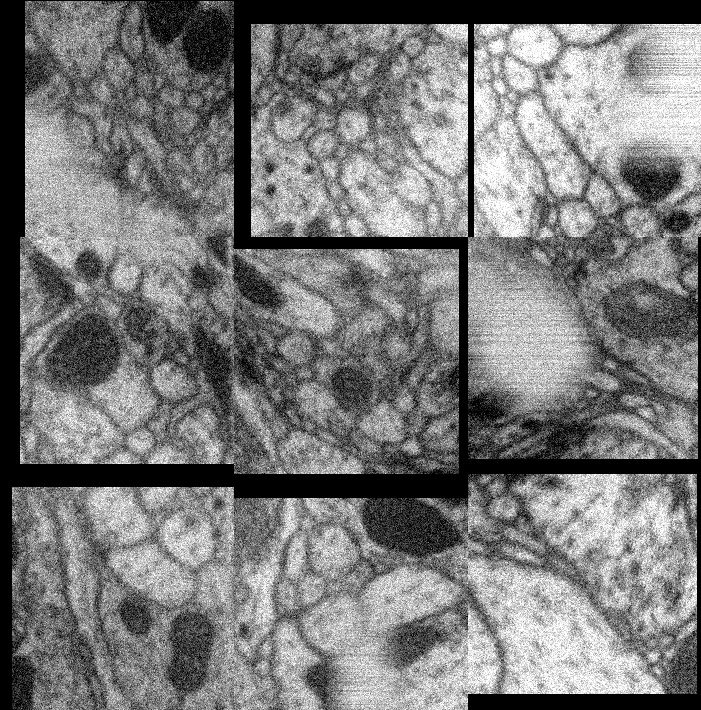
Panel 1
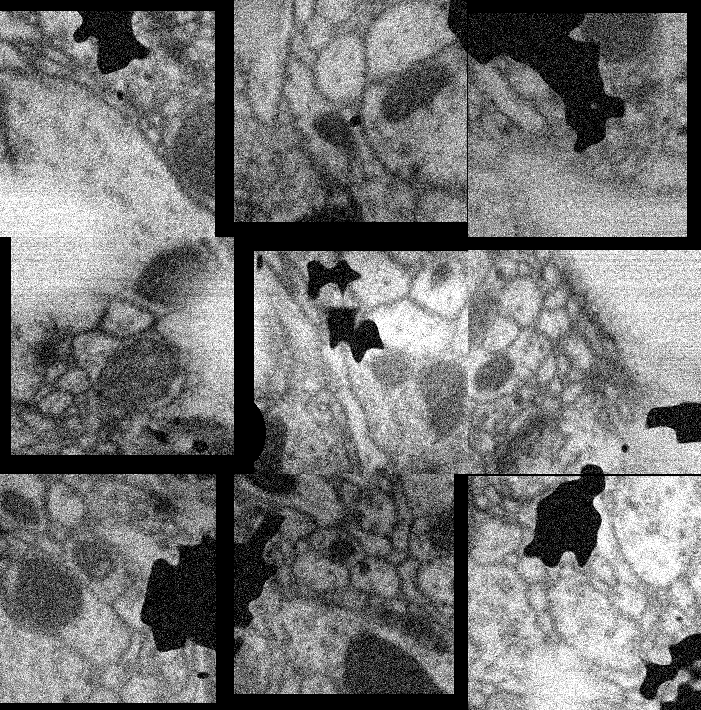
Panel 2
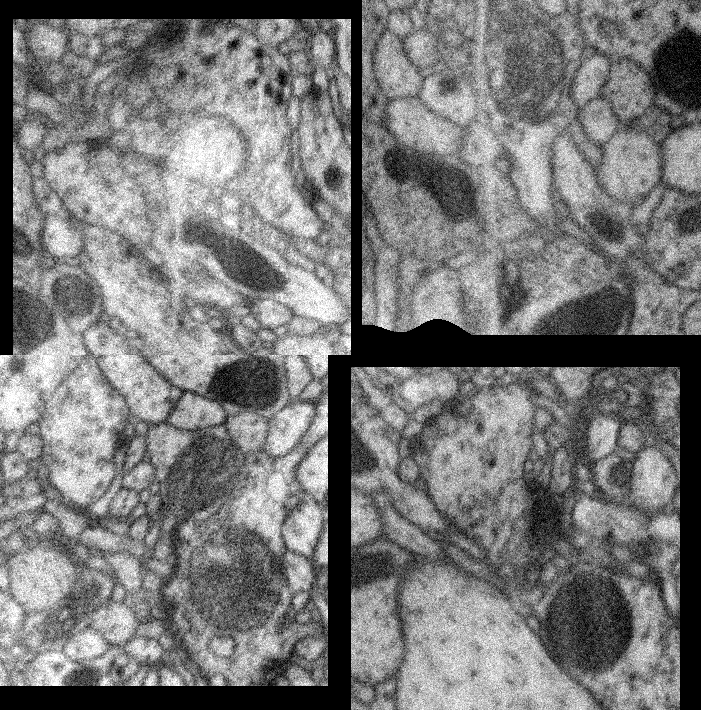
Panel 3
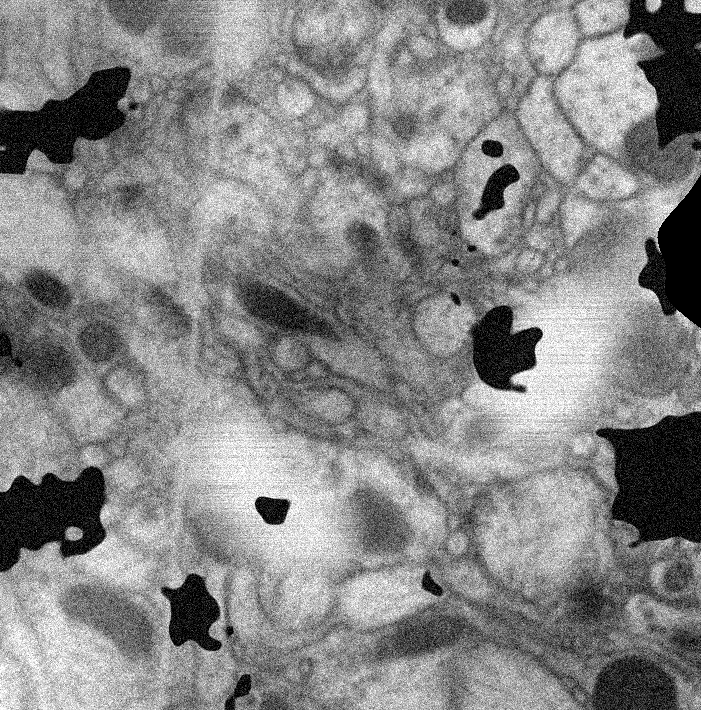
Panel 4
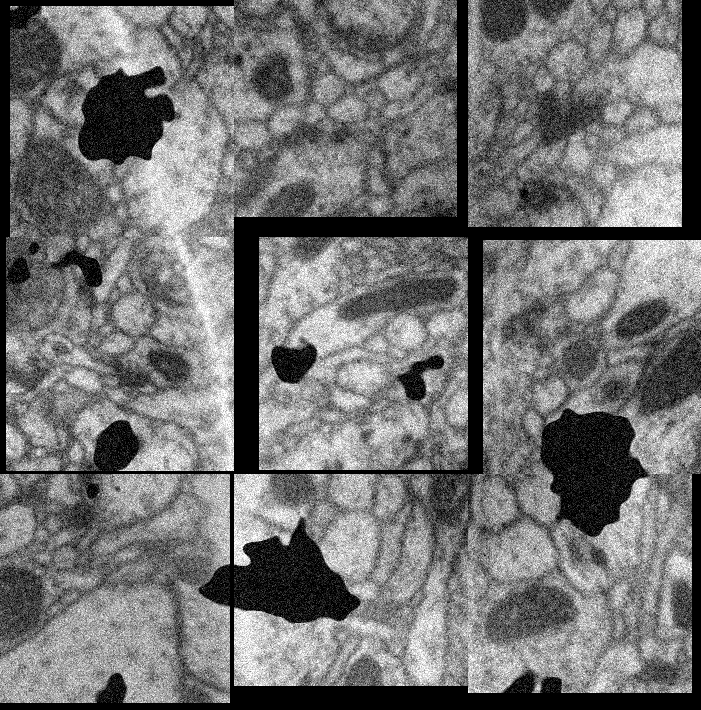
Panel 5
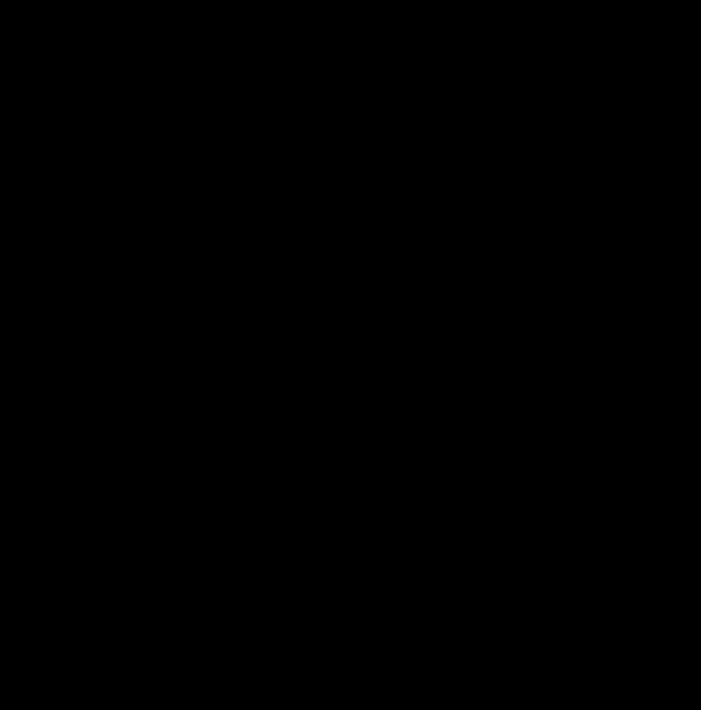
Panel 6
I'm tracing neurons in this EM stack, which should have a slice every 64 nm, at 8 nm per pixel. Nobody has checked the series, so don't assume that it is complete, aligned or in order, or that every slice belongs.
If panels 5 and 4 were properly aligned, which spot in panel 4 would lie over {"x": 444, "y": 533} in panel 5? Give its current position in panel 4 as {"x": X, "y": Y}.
{"x": 215, "y": 568}

